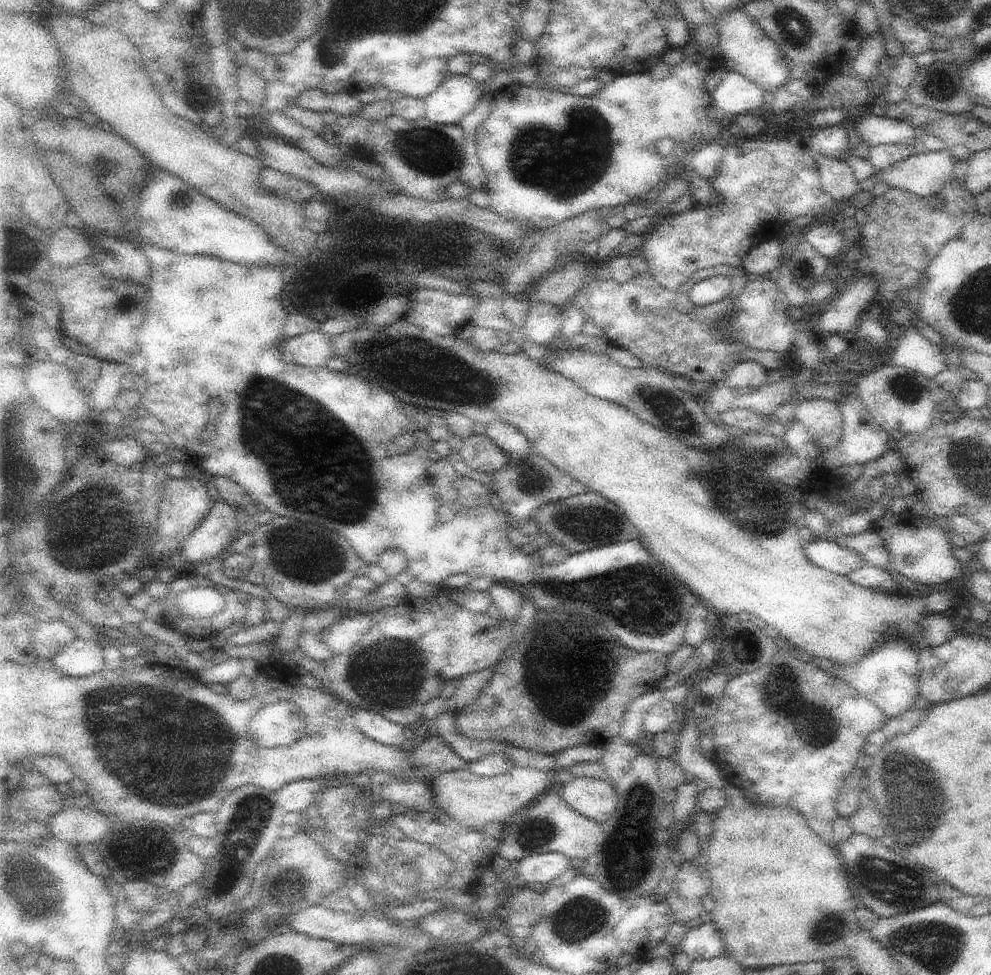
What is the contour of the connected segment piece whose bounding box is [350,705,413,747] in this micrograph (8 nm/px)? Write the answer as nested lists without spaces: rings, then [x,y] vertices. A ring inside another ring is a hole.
[[[350,706],[360,730],[383,745],[400,747],[412,735],[413,730],[409,727],[392,722],[373,711]]]

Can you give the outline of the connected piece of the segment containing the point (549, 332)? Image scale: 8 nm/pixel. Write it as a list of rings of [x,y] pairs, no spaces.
[[[539,302],[531,306],[522,332],[518,339],[532,340],[547,346],[561,332],[563,306]]]

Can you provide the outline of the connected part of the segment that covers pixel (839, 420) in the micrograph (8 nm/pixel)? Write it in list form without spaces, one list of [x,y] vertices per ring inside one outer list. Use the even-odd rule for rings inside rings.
[[[801,399],[794,416],[802,421],[819,451],[831,451],[842,440],[843,416],[836,401]]]

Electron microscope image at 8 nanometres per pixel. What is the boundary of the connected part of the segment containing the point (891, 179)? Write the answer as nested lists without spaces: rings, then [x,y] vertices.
[[[919,148],[905,161],[897,162],[874,175],[878,175],[889,188],[907,190],[926,198],[944,192],[943,186],[955,176],[955,163],[947,148],[926,152]]]

